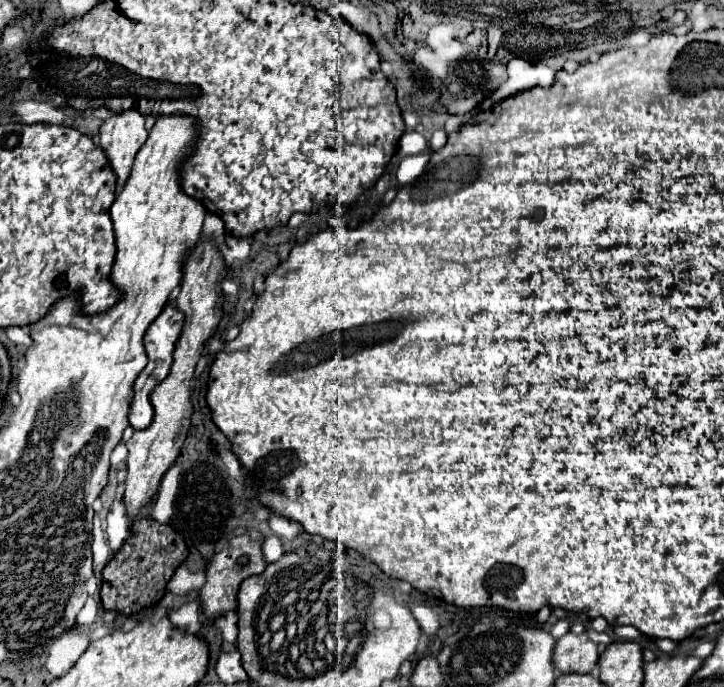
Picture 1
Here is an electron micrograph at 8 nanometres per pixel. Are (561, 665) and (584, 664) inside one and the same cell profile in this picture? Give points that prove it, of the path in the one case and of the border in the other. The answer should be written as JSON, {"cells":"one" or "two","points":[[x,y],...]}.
{"cells":"one","points":[[572,661]]}

